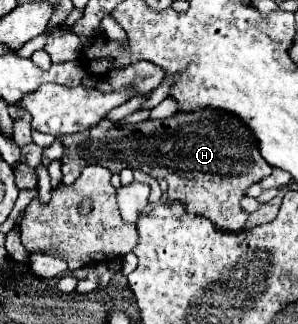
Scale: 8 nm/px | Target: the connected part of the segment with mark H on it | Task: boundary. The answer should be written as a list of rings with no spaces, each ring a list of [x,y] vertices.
[[[212,107],[178,111],[166,119],[148,119],[148,121],[140,121],[136,125],[124,125],[124,127],[104,119],[104,123],[98,123],[88,131],[82,131],[76,135],[64,135],[60,137],[60,141],[64,143],[64,149],[66,149],[66,153],[62,155],[64,185],[74,183],[86,165],[102,165],[110,169],[110,173],[120,173],[124,167],[142,169],[156,179],[168,181],[168,187],[170,187],[168,201],[174,201],[174,199],[184,201],[188,211],[212,219],[220,229],[226,229],[226,231],[240,231],[244,227],[248,213],[240,207],[240,199],[246,195],[246,189],[250,185],[262,181],[272,171],[272,167],[260,155],[256,137],[246,127],[246,123],[242,123],[242,119],[238,119],[228,111],[222,111],[222,109],[216,111]]]

